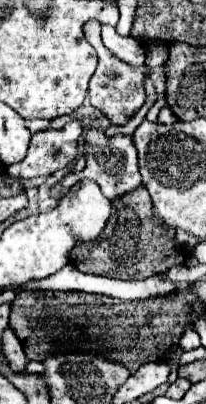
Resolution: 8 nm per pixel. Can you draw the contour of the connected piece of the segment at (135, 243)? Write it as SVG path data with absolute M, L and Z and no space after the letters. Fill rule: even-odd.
M136 188L118 200L112 200L112 216L106 222L106 228L100 232L96 240L78 242L70 252L70 264L86 274L102 274L124 280L146 280L154 274L168 270L170 266L182 264L186 260L186 252L182 246L176 248L174 230L166 230L160 226L156 216L152 214L152 200L148 190Z

